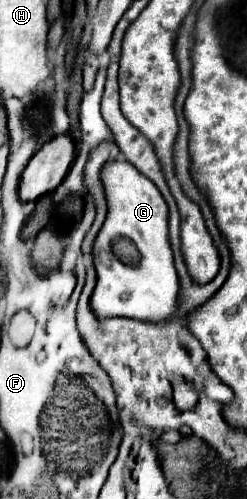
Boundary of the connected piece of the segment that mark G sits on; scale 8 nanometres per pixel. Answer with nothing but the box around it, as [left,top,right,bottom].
[90,160,178,322]

